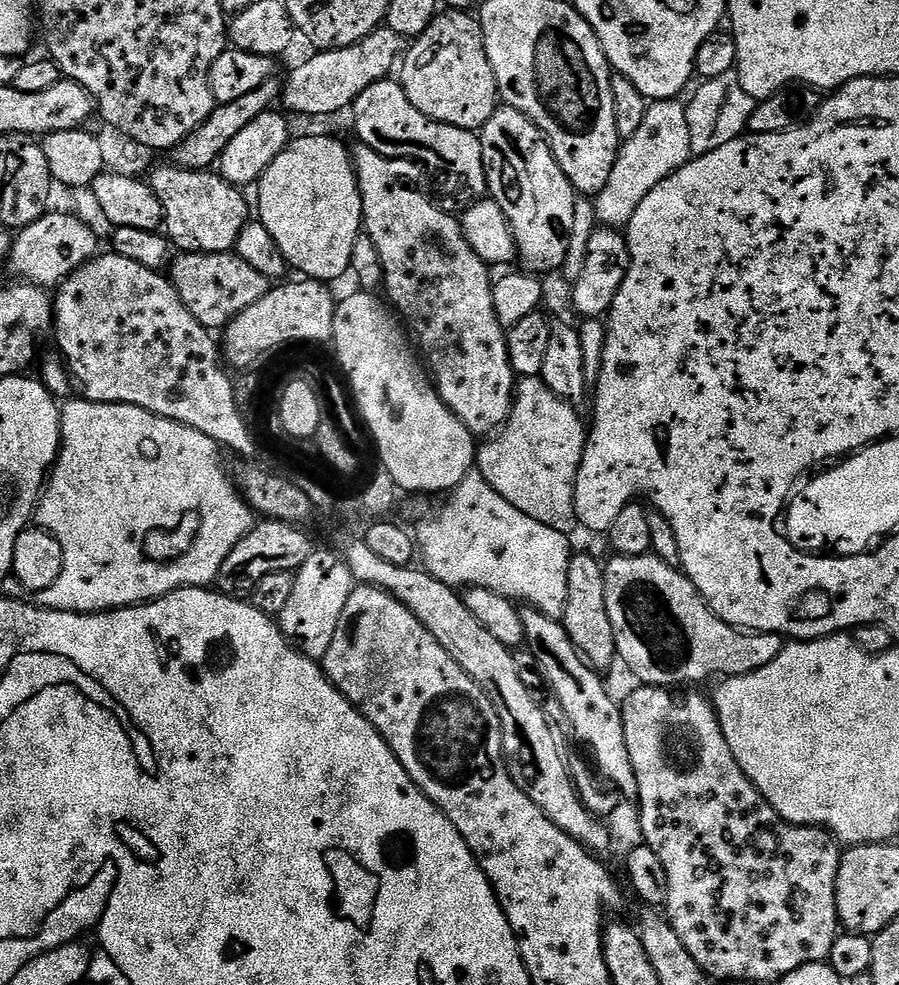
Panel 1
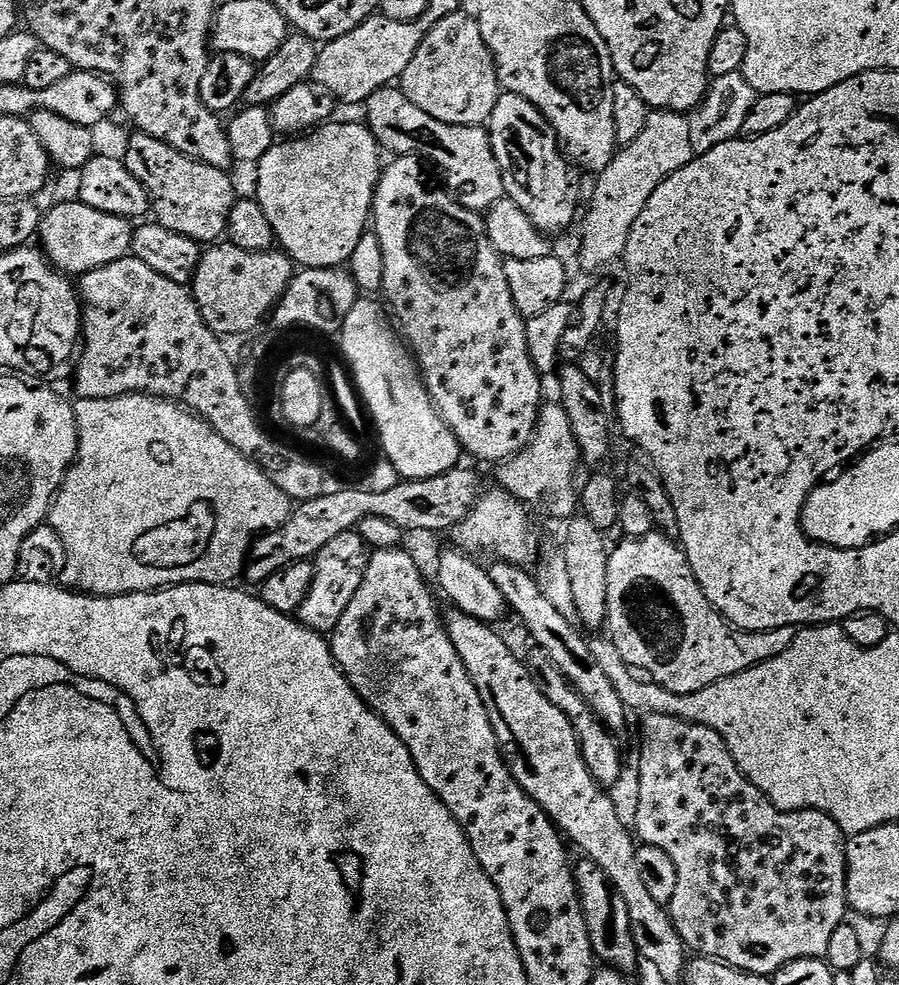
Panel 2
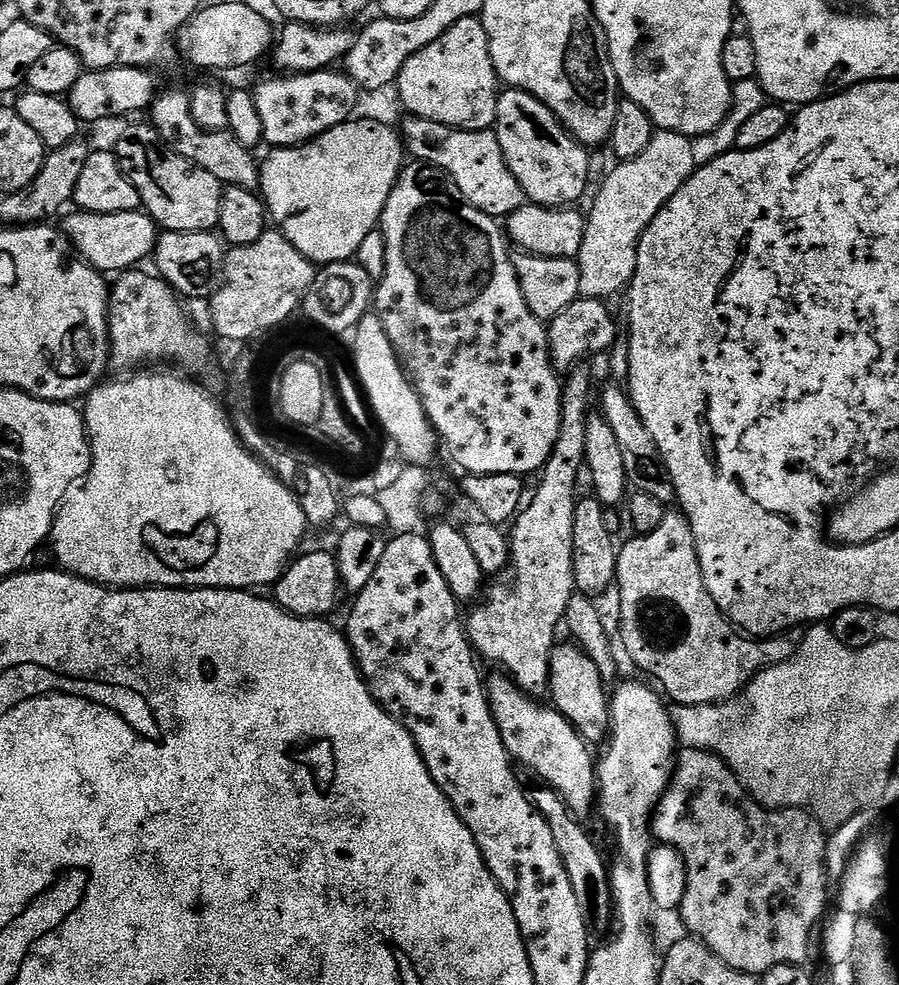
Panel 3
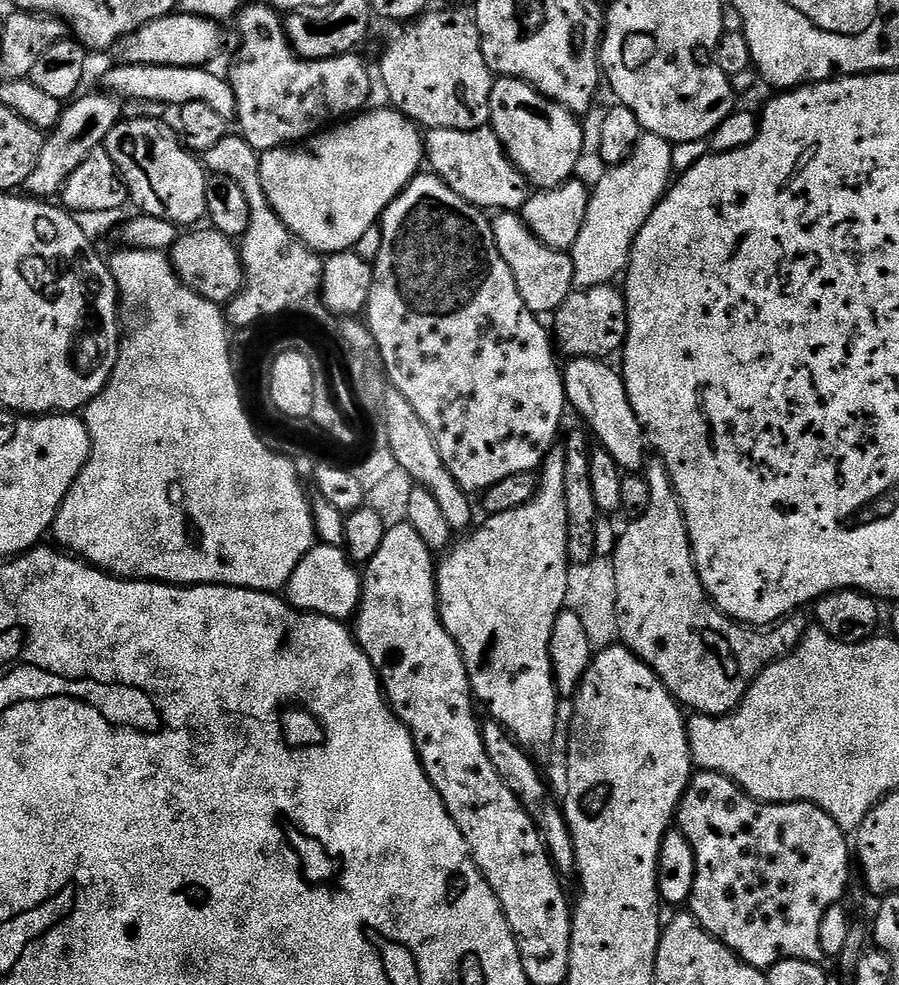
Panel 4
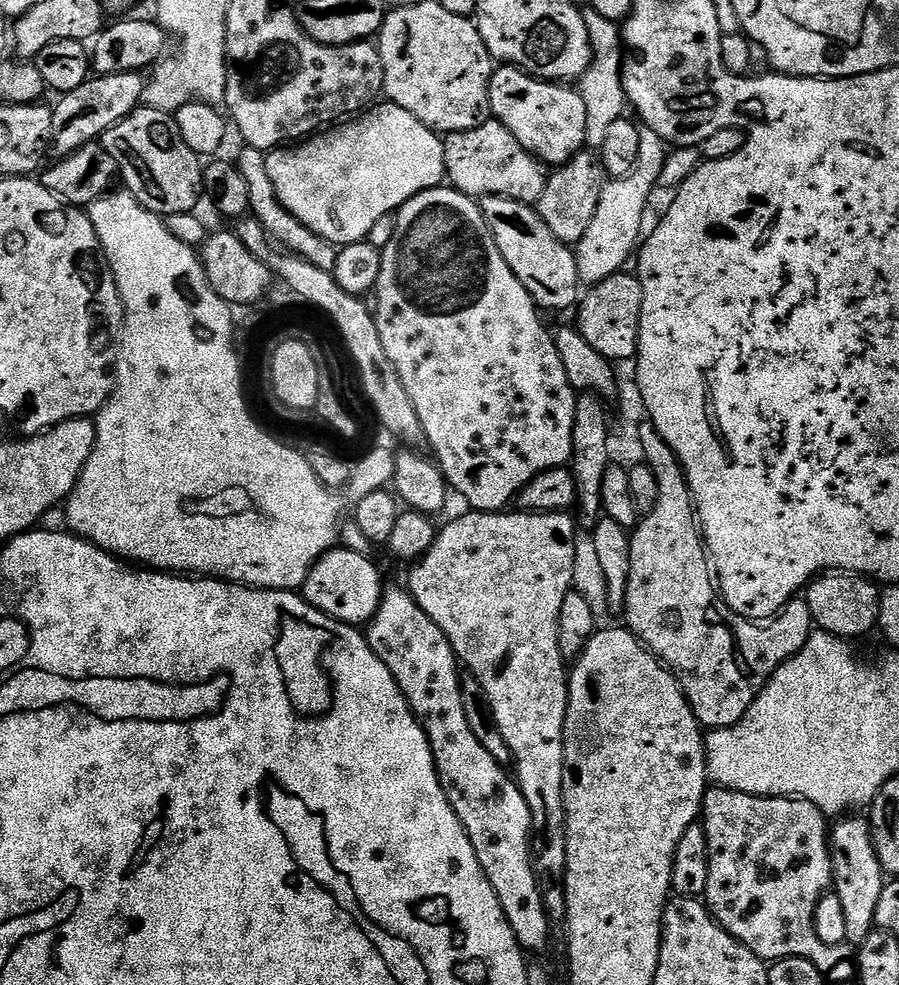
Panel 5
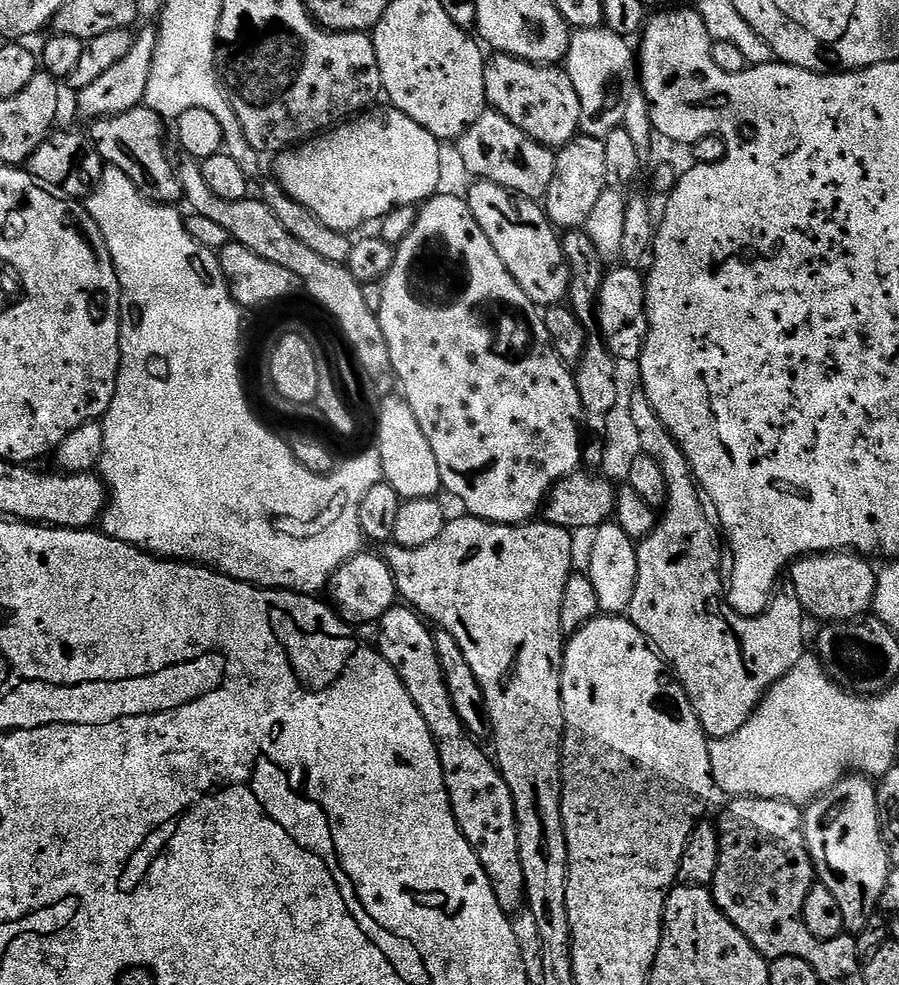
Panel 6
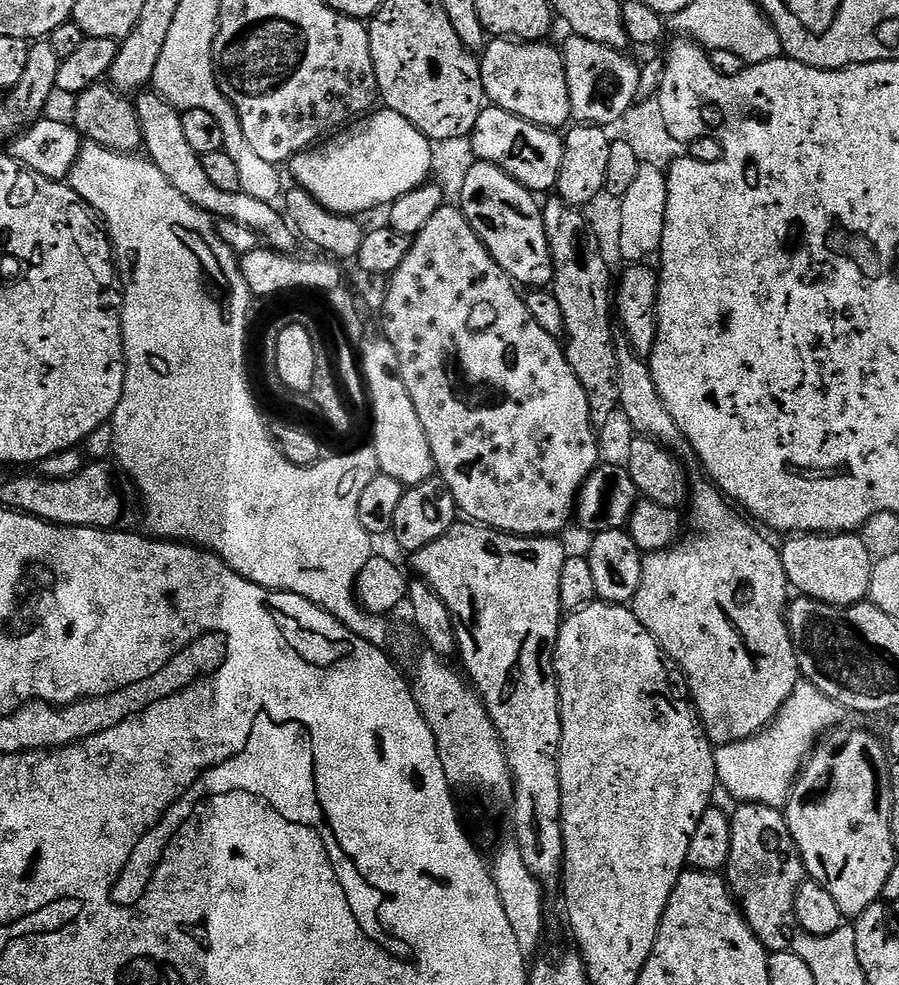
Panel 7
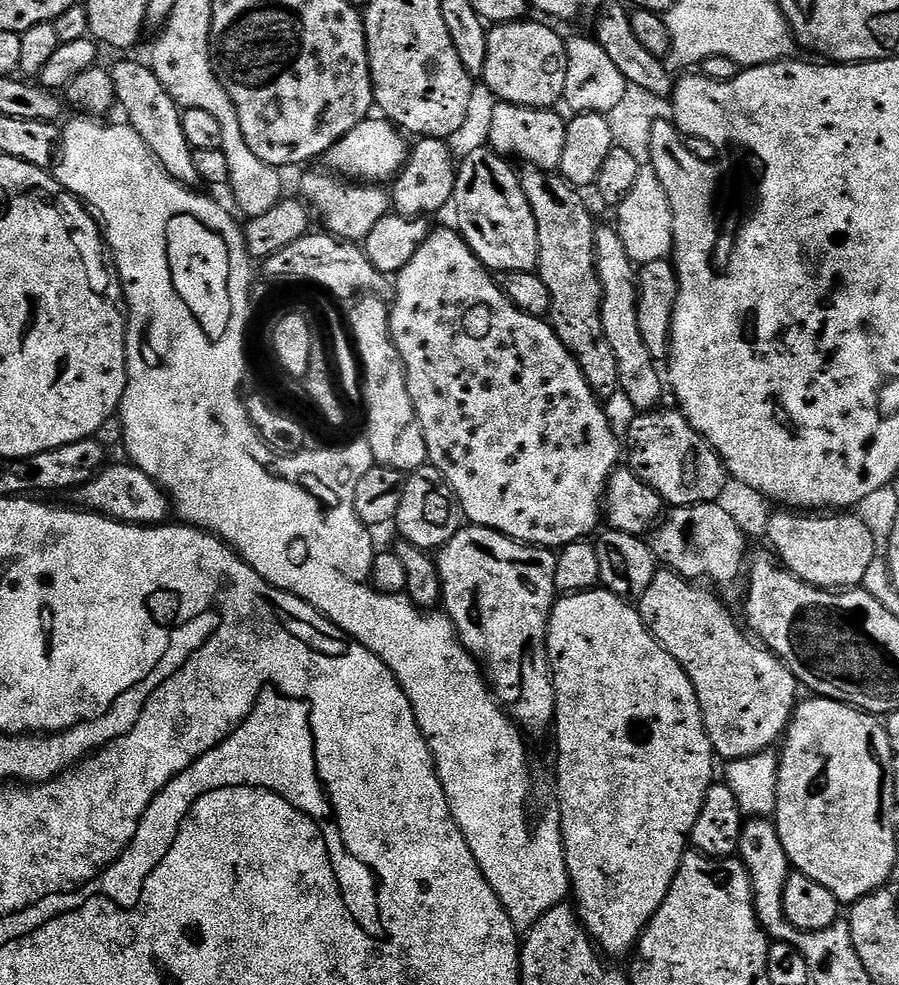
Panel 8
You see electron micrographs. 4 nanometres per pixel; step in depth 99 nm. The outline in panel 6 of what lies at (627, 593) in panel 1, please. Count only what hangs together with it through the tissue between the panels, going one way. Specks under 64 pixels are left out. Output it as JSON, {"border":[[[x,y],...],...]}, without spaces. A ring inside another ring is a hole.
{"border":[[[637,390],[634,398],[630,398],[630,414],[638,429],[643,455],[654,458],[666,478],[668,502],[657,519],[656,529],[637,543],[638,586],[634,586],[634,598],[626,616],[634,626],[638,626],[638,630],[642,630],[649,645],[664,657],[688,695],[690,706],[700,719],[705,734],[712,740],[721,740],[734,734],[734,730],[742,730],[742,726],[746,726],[752,717],[752,711],[760,705],[762,697],[804,657],[806,613],[802,602],[798,602],[798,594],[790,586],[781,587],[773,595],[767,613],[762,616],[740,616],[728,605],[722,580],[720,584],[722,540],[716,537],[717,529],[710,516],[708,521],[704,513],[706,504],[702,499],[700,485],[692,474],[690,462],[686,462],[686,454],[682,454],[678,442],[674,442],[670,430],[666,430],[662,418],[658,418],[643,390]]]}

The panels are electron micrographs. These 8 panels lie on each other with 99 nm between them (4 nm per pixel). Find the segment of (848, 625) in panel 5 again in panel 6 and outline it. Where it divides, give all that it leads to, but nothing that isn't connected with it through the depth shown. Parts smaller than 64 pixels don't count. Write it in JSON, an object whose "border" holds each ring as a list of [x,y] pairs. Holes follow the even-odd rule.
{"border":[[[822,552],[814,556],[802,556],[790,568],[792,580],[790,587],[798,594],[805,613],[809,617],[817,616],[820,622],[851,622],[861,619],[871,609],[872,599],[876,593],[877,569],[871,568],[865,557],[854,552]]]}

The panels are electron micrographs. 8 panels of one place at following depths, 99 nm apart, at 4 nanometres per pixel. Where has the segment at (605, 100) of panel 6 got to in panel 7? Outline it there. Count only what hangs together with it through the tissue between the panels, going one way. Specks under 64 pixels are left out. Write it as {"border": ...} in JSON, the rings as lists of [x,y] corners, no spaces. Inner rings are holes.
{"border":[[[569,35],[567,37],[567,41],[565,44],[562,44],[562,51],[564,54],[564,65],[566,66],[567,72],[567,85],[570,88],[570,102],[571,102],[571,110],[572,110],[572,117],[575,123],[582,123],[582,124],[593,124],[596,127],[606,127],[609,124],[614,123],[620,116],[624,115],[624,112],[628,110],[634,103],[637,101],[639,97],[639,90],[640,90],[640,74],[641,69],[639,65],[637,66],[627,57],[624,52],[614,51],[613,48],[602,46],[601,43],[590,42],[589,39],[584,39],[581,36],[574,36]]]}

